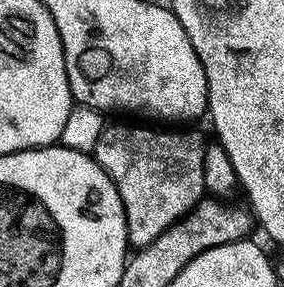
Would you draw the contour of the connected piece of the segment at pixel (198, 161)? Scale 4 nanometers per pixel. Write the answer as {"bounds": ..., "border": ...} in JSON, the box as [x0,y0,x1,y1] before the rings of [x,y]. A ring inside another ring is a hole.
{"bounds":[91,122,206,248],"border":[[[111,122],[103,127],[91,154],[117,187],[125,210],[129,242],[134,248],[151,245],[159,233],[163,233],[177,220],[185,218],[201,202],[206,194],[203,177],[205,146],[197,131],[160,131],[157,127],[128,127],[125,123]]]}

